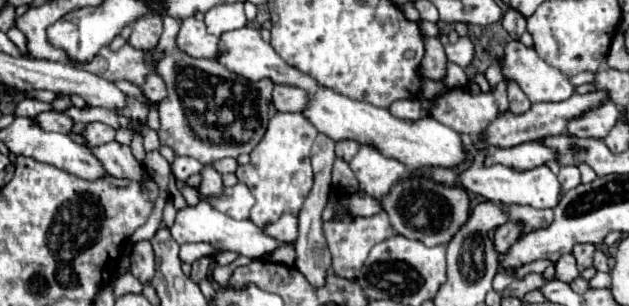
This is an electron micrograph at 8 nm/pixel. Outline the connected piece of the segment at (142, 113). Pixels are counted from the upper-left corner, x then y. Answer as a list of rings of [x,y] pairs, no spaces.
[[[126,95],[126,97],[130,97],[130,105],[126,105],[126,109],[118,109],[118,113],[124,115],[124,117],[128,117],[128,119],[134,119],[134,121],[140,121],[142,125],[146,125],[150,107],[148,107],[146,103],[138,101],[138,99],[132,97],[132,95]]]

